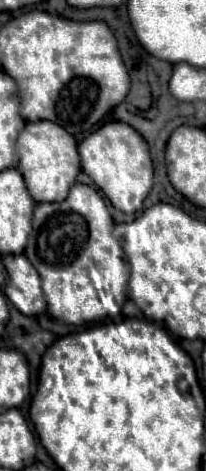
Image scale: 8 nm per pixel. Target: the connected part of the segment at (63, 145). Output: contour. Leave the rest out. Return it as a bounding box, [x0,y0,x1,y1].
[16,121,80,203]

